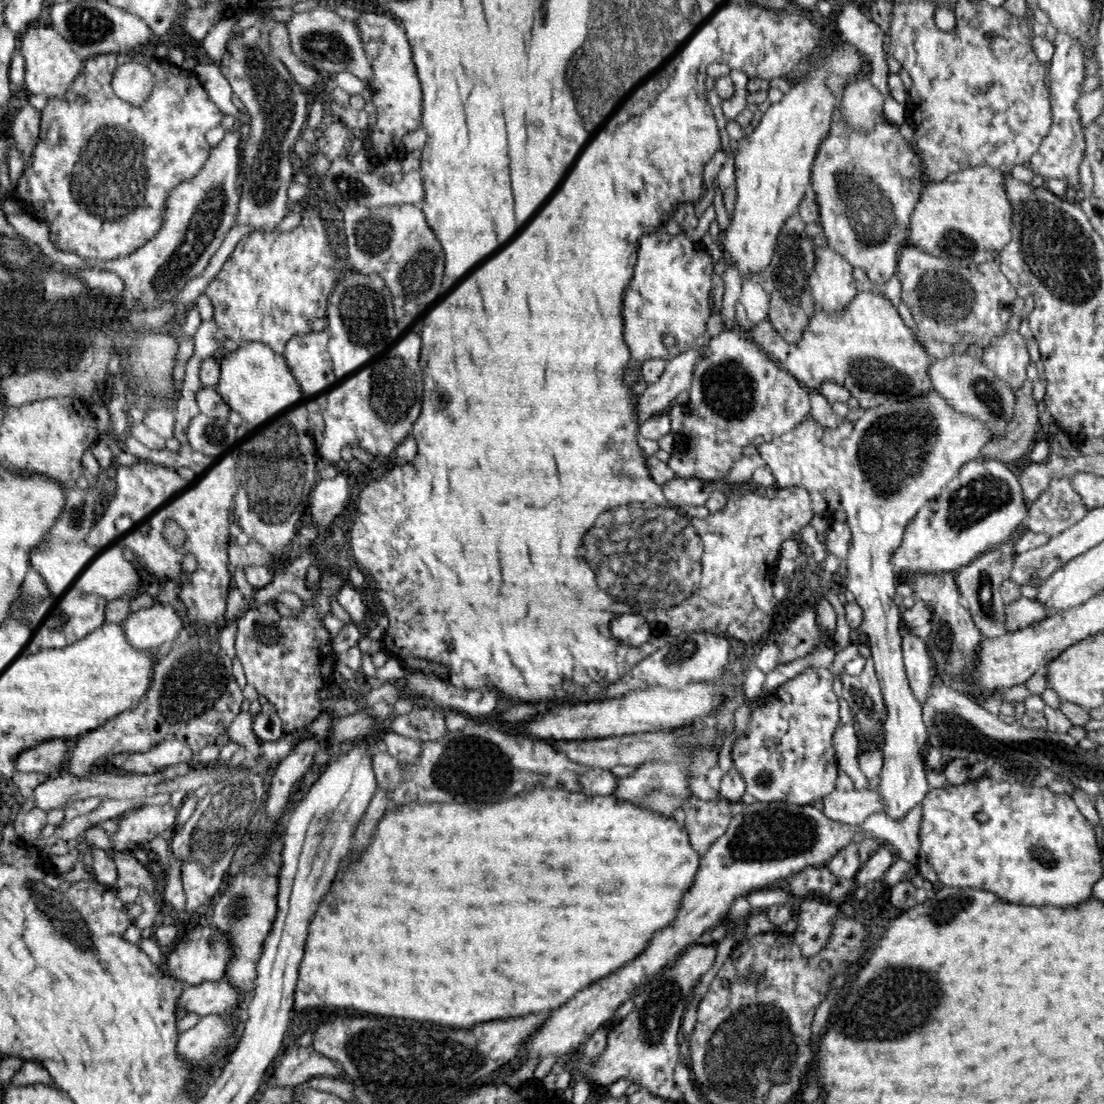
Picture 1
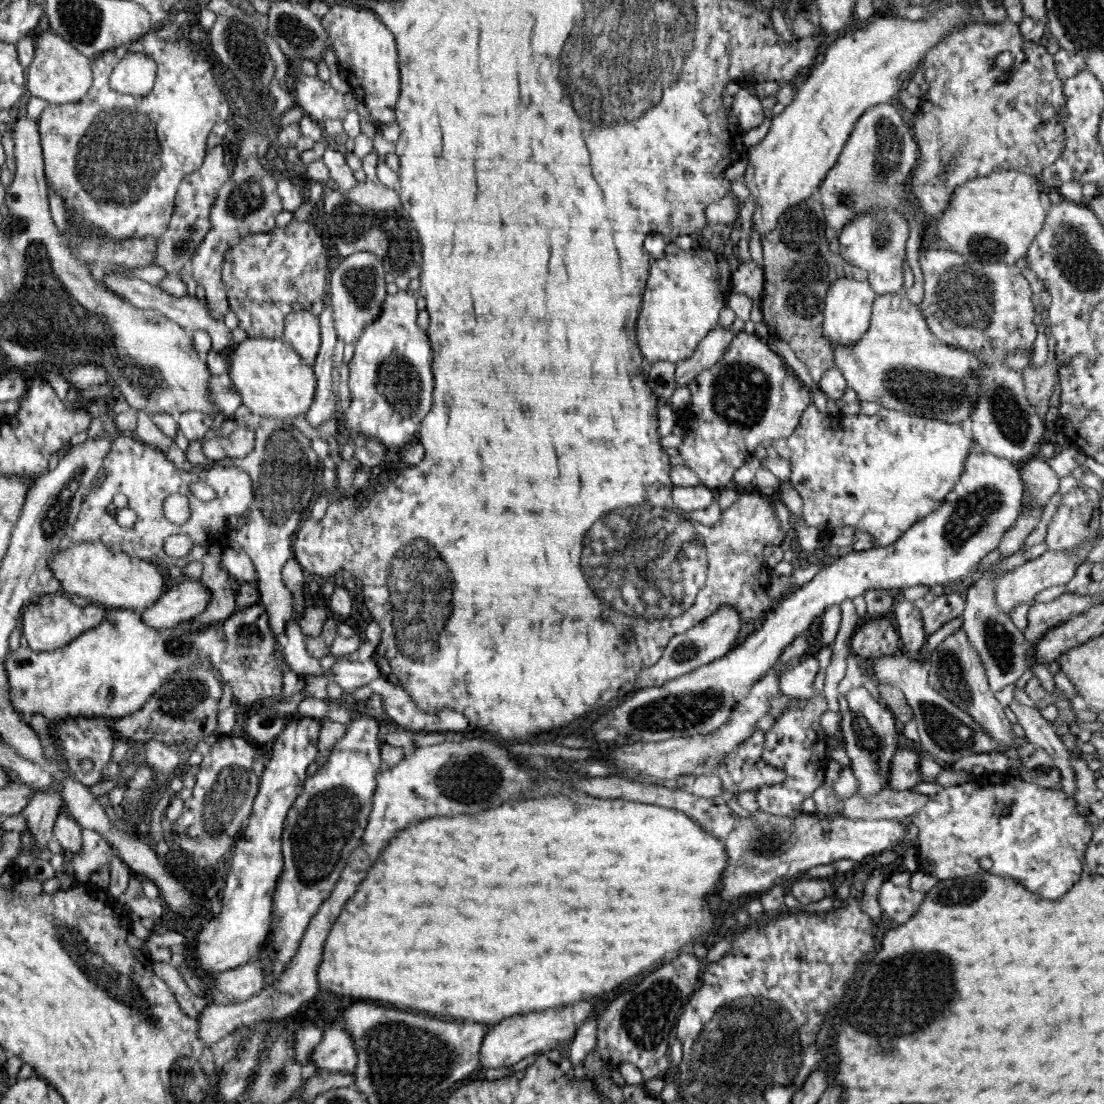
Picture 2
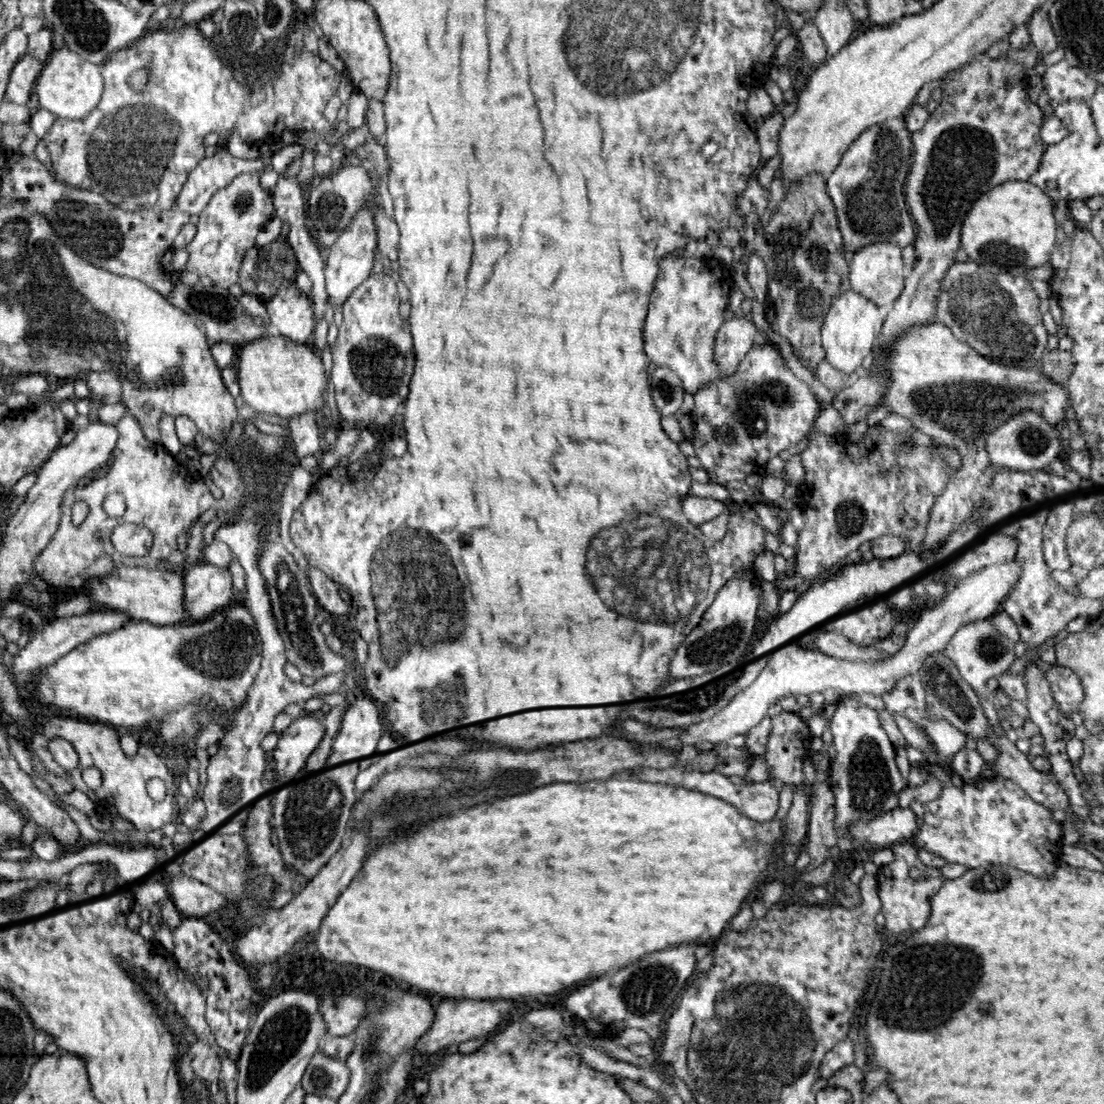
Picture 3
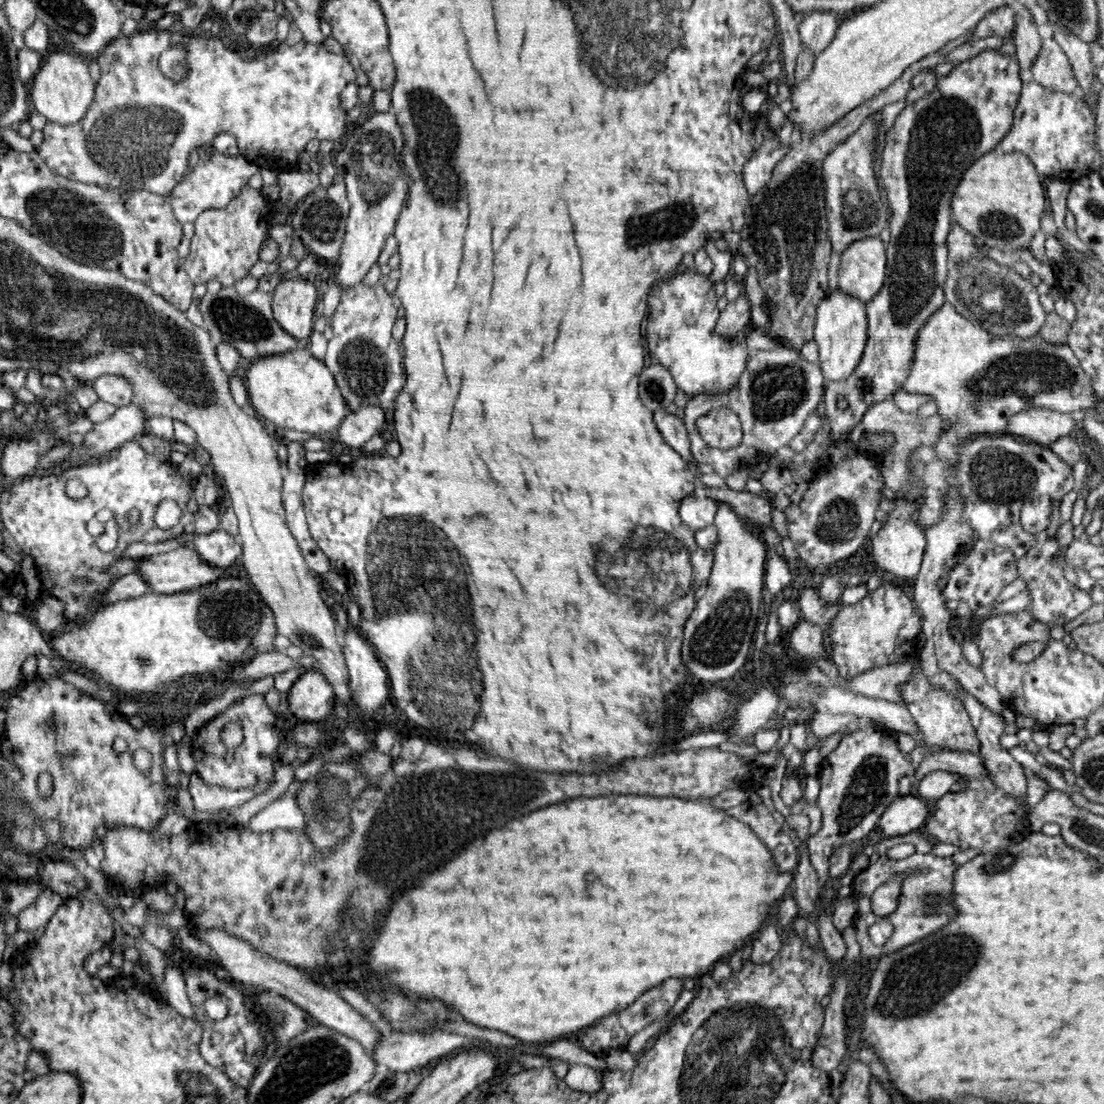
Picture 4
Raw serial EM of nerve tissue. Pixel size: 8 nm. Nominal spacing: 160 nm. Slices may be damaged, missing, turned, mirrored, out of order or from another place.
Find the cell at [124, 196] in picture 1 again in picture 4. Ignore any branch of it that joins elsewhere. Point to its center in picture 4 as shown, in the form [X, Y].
[141, 134]

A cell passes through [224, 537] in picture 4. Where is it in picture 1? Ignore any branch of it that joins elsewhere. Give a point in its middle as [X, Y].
[159, 624]

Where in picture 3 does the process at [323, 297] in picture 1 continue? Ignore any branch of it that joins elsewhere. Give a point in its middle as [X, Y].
[266, 270]

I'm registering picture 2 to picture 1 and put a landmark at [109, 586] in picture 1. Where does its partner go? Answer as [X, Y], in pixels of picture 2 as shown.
[110, 588]

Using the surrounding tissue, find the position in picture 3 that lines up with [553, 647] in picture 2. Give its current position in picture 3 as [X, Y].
[557, 654]

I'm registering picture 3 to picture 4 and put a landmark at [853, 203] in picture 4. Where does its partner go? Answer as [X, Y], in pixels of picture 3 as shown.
[863, 215]

